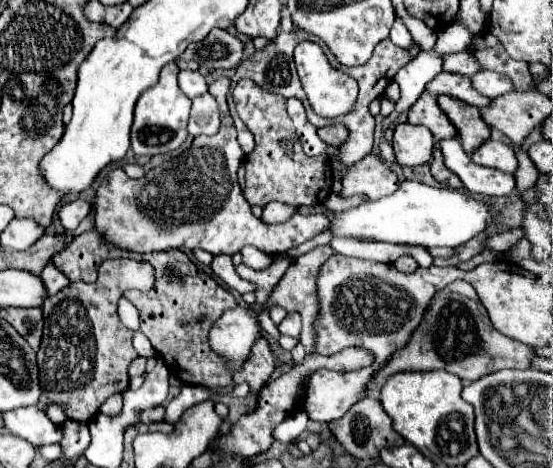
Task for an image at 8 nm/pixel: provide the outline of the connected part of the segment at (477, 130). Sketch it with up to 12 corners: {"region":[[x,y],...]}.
{"region":[[450,95],[438,105],[456,125],[468,155],[490,137],[478,107]]}

